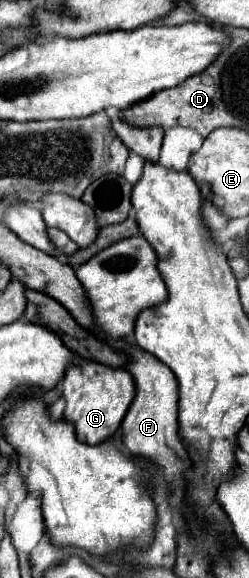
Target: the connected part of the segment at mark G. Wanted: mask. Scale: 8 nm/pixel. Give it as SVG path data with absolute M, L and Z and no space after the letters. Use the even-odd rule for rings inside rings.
M79 360L65 370L63 398L65 414L63 418L75 424L77 438L85 444L101 444L115 434L121 426L123 416L135 396L135 382L125 368L113 368L93 360Z

